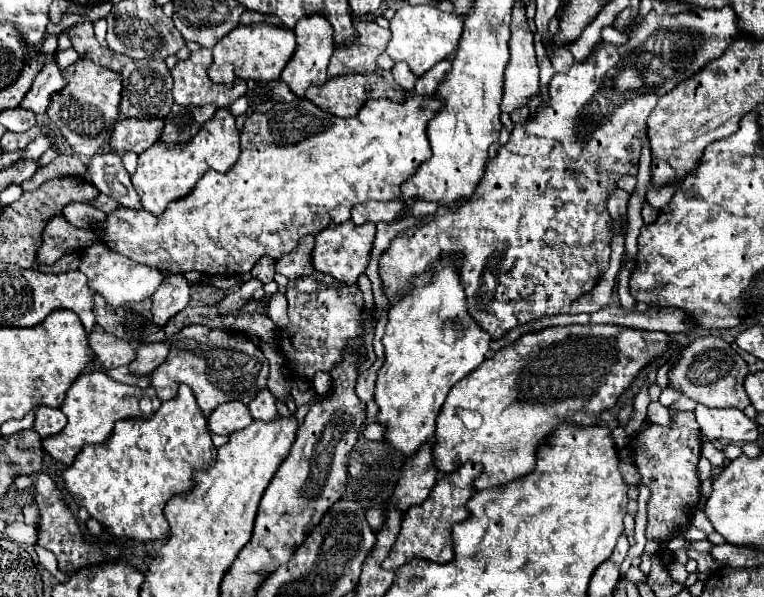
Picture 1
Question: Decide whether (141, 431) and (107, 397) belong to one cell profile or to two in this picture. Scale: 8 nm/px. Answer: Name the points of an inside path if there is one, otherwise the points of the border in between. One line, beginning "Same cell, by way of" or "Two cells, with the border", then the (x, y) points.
Two cells, with the border (67, 467), (74, 463), (76, 456), (84, 446), (102, 445), (107, 439), (110, 439), (114, 433), (115, 425), (119, 421), (143, 418)

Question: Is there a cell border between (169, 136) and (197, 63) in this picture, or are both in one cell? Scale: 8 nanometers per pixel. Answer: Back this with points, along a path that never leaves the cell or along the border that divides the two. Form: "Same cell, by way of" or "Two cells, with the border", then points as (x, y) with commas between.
Two cells, with the border (175, 103), (182, 106), (197, 107), (214, 105), (217, 106), (217, 109)

